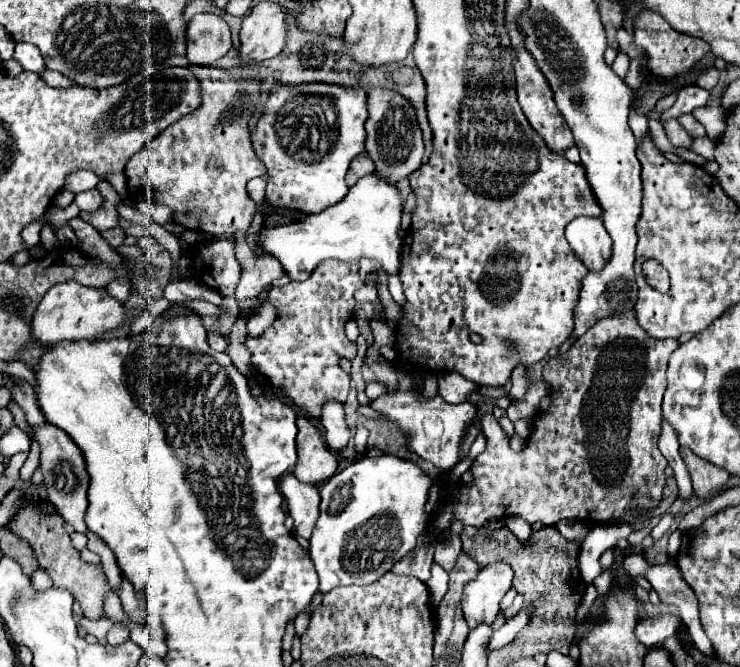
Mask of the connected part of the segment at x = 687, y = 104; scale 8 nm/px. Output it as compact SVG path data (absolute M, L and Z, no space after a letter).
M695 85L683 87L679 91L679 97L677 97L675 105L663 113L663 121L661 123L669 121L673 117L679 117L683 113L691 113L697 107L705 107L707 101L709 101L709 91L707 89L701 89L701 87L695 87Z

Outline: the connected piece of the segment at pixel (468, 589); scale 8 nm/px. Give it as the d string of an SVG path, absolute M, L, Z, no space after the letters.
M505 563L483 567L463 589L461 607L469 629L481 623L491 625L499 613L499 601L511 589L513 569Z

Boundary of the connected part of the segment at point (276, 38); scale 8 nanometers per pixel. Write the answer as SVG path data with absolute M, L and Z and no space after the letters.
M259 3L243 19L239 33L241 65L255 65L275 57L285 43L285 13L275 3Z

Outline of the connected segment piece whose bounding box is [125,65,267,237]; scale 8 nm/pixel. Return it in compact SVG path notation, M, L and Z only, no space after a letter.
M189 65L195 79L201 83L201 103L199 107L169 125L157 137L145 143L145 147L135 153L125 165L127 187L135 197L153 199L157 203L165 203L173 209L173 221L191 231L205 231L217 237L245 233L253 221L257 205L247 195L247 183L255 177L267 173L265 165L255 157L253 145L249 141L249 119L257 111L259 103L259 81L237 81L231 79L227 69L199 67Z

